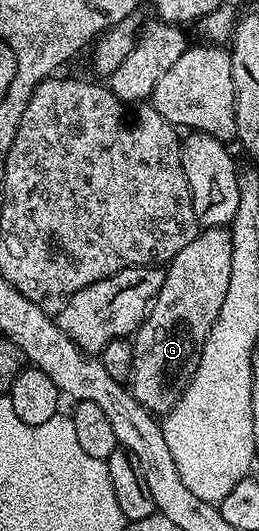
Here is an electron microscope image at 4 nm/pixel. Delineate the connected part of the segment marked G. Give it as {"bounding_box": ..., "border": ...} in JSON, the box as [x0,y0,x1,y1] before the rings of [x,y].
{"bounding_box":[129,226,233,416],"border":[[[209,226],[200,229],[199,235],[171,262],[166,263],[165,284],[157,292],[147,318],[133,335],[133,364],[129,389],[144,408],[156,416],[166,415],[183,395],[195,370],[199,367],[201,352],[217,312],[225,300],[229,288],[229,276],[233,276],[233,240],[225,226]]]}

